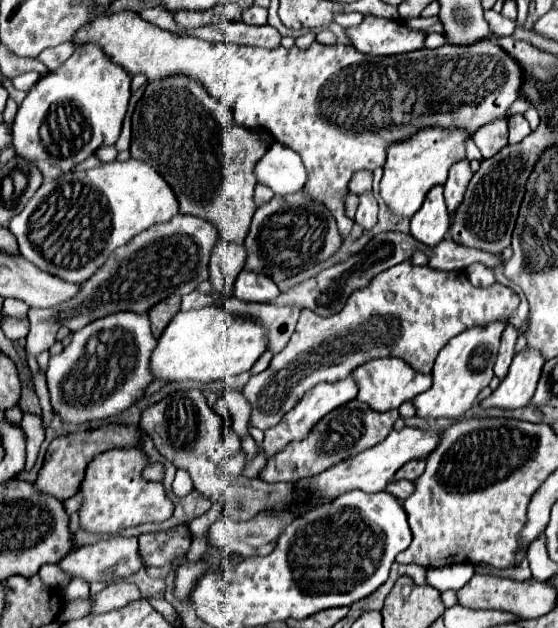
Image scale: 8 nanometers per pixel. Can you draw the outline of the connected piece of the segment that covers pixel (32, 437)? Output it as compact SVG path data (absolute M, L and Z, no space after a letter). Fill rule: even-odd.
M24 413L24 419L22 419L22 429L28 437L28 443L26 443L26 469L32 469L36 457L38 457L38 451L40 451L40 445L44 441L44 427L42 427L42 417L40 415L34 415L34 413Z

